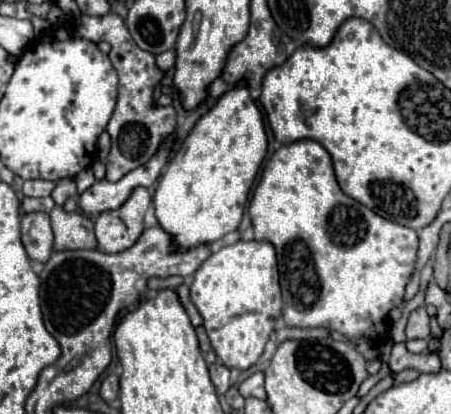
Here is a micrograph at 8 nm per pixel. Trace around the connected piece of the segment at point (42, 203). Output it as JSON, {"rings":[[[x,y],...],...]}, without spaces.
{"rings":[[[24,197],[22,199],[22,209],[26,213],[32,213],[32,211],[50,213],[54,209],[54,199],[52,197]]]}

